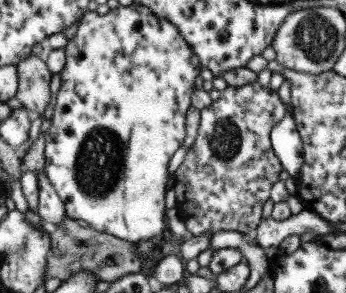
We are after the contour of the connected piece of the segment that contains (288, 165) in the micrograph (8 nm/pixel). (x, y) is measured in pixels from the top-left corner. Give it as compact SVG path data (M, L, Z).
M286 114L270 131L272 150L281 162L283 170L290 177L300 174L303 163L303 142L300 138L295 120L291 114Z

